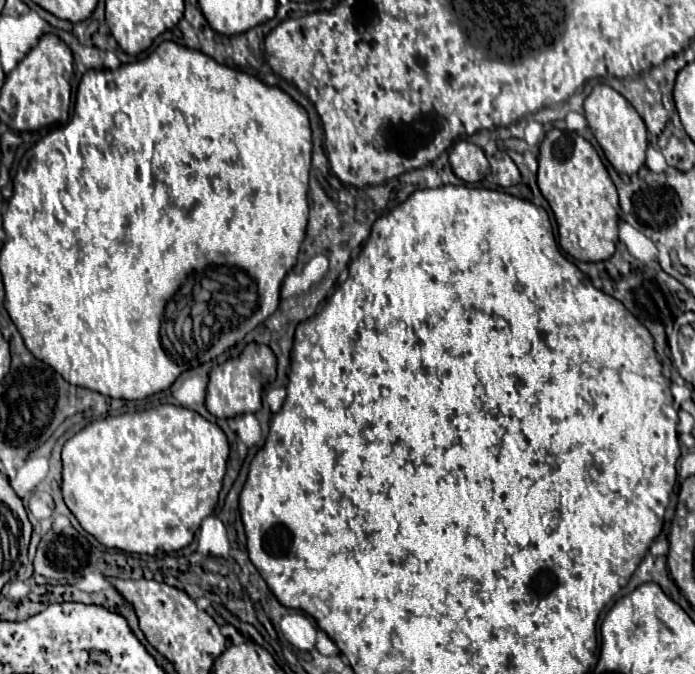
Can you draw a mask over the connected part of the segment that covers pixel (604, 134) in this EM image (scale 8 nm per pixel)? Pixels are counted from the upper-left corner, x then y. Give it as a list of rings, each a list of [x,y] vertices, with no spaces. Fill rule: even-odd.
[[[596,84],[592,94],[584,100],[584,116],[606,160],[614,166],[618,174],[632,176],[644,166],[646,148],[648,148],[648,130],[640,114],[632,108],[632,104],[622,94],[618,94],[614,88],[606,84]]]

